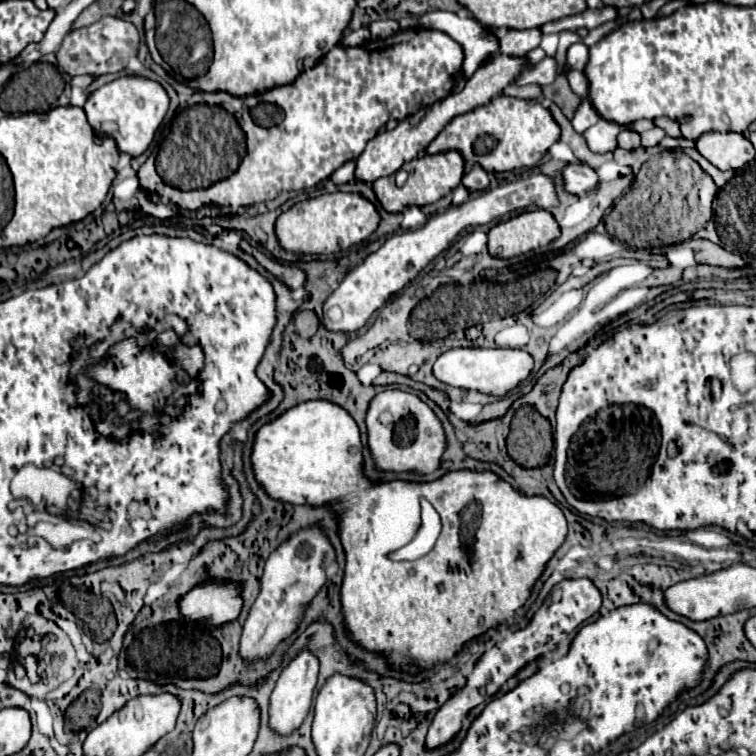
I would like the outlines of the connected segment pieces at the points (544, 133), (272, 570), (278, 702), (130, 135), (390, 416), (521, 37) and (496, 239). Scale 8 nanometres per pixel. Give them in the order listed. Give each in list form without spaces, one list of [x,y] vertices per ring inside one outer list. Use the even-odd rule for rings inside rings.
[[[499,95],[491,99],[489,103],[455,117],[445,129],[431,141],[427,147],[427,153],[445,153],[445,151],[459,151],[465,161],[481,165],[487,173],[503,173],[511,169],[521,167],[535,167],[535,163],[541,161],[545,151],[559,139],[559,125],[553,121],[551,113],[543,109],[541,105],[529,105],[525,99]],[[481,135],[493,135],[497,139],[497,145],[487,155],[475,155],[473,153],[473,141]]]
[[[321,525],[305,527],[293,535],[289,535],[269,557],[263,569],[261,577],[261,593],[257,601],[253,603],[249,617],[243,625],[243,635],[239,643],[239,655],[243,661],[255,663],[269,659],[277,645],[291,637],[291,633],[297,631],[299,623],[305,617],[305,609],[311,603],[311,599],[319,593],[319,589],[325,585],[327,575],[325,569],[329,563],[335,561],[335,549],[331,541],[325,535],[325,529]],[[307,543],[313,547],[311,555],[307,559],[301,559],[299,545]]]
[[[309,651],[301,653],[297,659],[293,659],[281,671],[281,677],[279,677],[279,681],[277,681],[277,685],[271,693],[271,699],[269,699],[269,729],[273,733],[291,735],[305,721],[309,707],[311,707],[313,691],[315,691],[315,685],[317,685],[317,671],[319,671],[317,657]]]
[[[119,77],[103,85],[101,89],[93,91],[83,109],[87,113],[89,125],[99,137],[111,137],[115,139],[117,149],[121,153],[139,157],[151,145],[155,131],[159,129],[169,109],[169,95],[155,81],[143,77]]]
[[[385,389],[375,395],[367,411],[367,435],[373,463],[381,471],[415,471],[419,475],[433,473],[445,451],[445,433],[437,415],[413,393]]]
[[[509,29],[503,37],[499,37],[499,53],[509,57],[523,57],[531,49],[539,47],[541,35],[539,29]]]
[[[525,211],[509,221],[495,225],[489,231],[489,255],[511,259],[539,249],[557,237],[559,225],[549,211]]]

